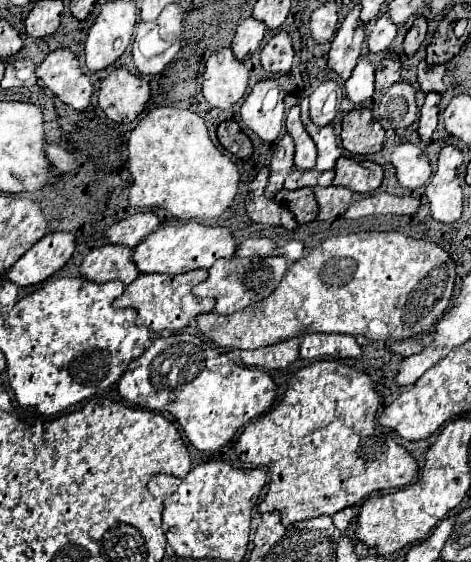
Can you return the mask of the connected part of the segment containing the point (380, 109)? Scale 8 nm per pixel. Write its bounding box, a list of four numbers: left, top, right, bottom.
[373,80,417,130]

